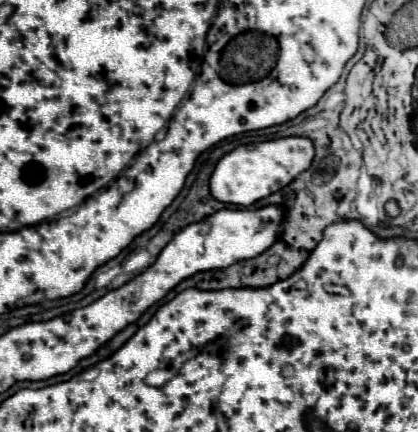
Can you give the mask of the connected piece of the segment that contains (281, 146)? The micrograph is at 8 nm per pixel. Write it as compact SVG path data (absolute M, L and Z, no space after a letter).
M285 136L277 140L267 140L267 142L255 144L253 148L237 146L217 162L209 180L211 194L219 202L251 206L257 200L265 198L267 194L281 190L297 174L307 170L313 162L313 156L315 156L315 146L305 136Z

